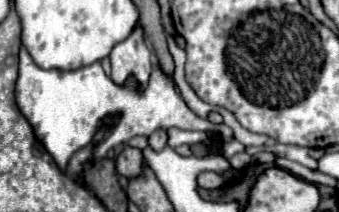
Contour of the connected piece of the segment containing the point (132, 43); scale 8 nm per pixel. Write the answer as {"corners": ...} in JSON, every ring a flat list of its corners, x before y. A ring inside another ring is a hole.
{"corners":[[140,24,134,26,132,34,114,46,110,52,112,62,112,74,110,78,116,84,124,84,128,76,136,76,140,86,144,88,148,82,148,76,152,72,152,50,146,42,144,28]]}

